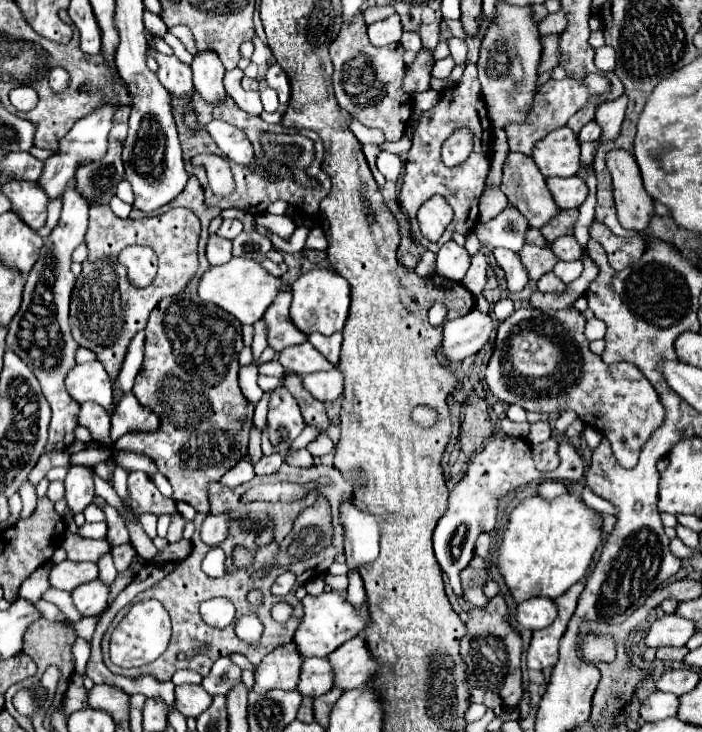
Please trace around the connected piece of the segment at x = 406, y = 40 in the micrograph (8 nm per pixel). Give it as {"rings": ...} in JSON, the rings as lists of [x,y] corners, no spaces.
{"rings":[[[402,33],[402,39],[400,39],[402,47],[404,49],[410,49],[414,53],[418,53],[422,49],[422,43],[420,43],[420,35],[418,33]]]}

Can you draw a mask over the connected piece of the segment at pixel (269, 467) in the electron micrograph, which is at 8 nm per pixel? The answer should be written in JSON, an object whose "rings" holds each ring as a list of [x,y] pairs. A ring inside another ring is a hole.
{"rings":[[[272,453],[272,455],[264,455],[256,465],[254,465],[254,473],[258,477],[266,477],[266,475],[274,475],[282,465],[282,457],[278,453]]]}

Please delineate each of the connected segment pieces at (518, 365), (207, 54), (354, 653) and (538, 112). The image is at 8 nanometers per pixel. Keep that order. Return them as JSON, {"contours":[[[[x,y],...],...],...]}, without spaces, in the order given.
{"contours":[[[[518,309],[496,329],[494,351],[486,367],[488,389],[504,403],[516,403],[526,411],[536,413],[562,413],[574,411],[588,427],[600,431],[610,443],[614,457],[622,467],[634,467],[640,449],[652,431],[662,425],[666,411],[658,399],[658,393],[650,381],[632,363],[606,365],[598,355],[590,353],[588,339],[584,337],[584,315],[576,309],[562,311],[538,311],[538,309]]],[[[204,51],[196,55],[192,63],[192,73],[194,89],[206,103],[218,105],[222,103],[222,99],[226,99],[226,91],[222,85],[222,61],[214,51]]],[[[360,635],[338,647],[334,655],[328,655],[328,661],[334,671],[332,687],[340,687],[344,691],[366,685],[376,675],[376,661]]],[[[592,73],[592,75],[586,75],[584,79],[572,79],[572,77],[566,77],[562,81],[546,81],[540,91],[536,93],[534,101],[532,101],[532,107],[528,111],[528,117],[524,123],[508,123],[504,127],[506,131],[506,137],[508,137],[508,147],[510,151],[518,151],[518,153],[524,153],[524,155],[530,155],[532,153],[532,147],[538,139],[542,139],[546,133],[558,129],[558,127],[564,127],[566,121],[576,113],[580,111],[590,99],[594,99],[596,95],[604,95],[610,91],[610,81],[604,77],[604,75],[598,75],[598,73]]]]}

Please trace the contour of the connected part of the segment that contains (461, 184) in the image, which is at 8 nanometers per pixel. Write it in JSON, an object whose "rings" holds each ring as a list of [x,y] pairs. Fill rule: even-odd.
{"rings":[[[466,65],[460,83],[454,89],[450,89],[448,93],[442,93],[440,101],[442,101],[440,105],[444,105],[444,107],[438,105],[438,107],[430,109],[428,113],[422,113],[418,119],[418,127],[416,127],[414,139],[412,139],[412,149],[408,151],[408,159],[404,165],[402,189],[398,193],[398,203],[408,213],[412,241],[422,243],[430,251],[438,251],[446,241],[452,239],[454,231],[458,231],[462,235],[474,231],[474,227],[478,223],[478,197],[484,189],[484,181],[486,181],[486,175],[490,169],[490,141],[492,141],[490,123],[488,123],[486,115],[484,115],[484,123],[482,123],[480,111],[478,111],[480,101],[482,101],[482,93],[480,93],[476,65]],[[458,127],[468,127],[472,131],[474,153],[462,165],[448,169],[440,159],[440,147],[442,147],[442,141],[446,141],[452,135],[452,131]],[[434,195],[442,195],[446,199],[446,203],[454,209],[454,221],[448,225],[446,233],[442,235],[442,239],[438,243],[426,241],[418,229],[418,223],[416,223],[416,213],[418,213],[420,205],[426,203]]]}

